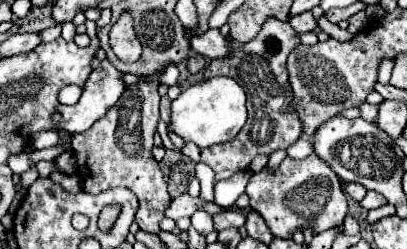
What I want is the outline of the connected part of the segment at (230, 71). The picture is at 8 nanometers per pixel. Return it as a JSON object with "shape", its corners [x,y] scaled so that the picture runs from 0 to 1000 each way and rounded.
{"shape":[[[658,72],[629,161],[600,185],[575,177],[575,161],[565,161],[570,217],[550,241],[516,249],[516,265],[501,273],[501,321],[526,313],[526,305],[565,305],[604,361],[604,386],[609,386],[609,482],[600,514],[565,570],[516,586],[506,602],[482,594],[477,578],[457,578],[452,594],[452,618],[462,635],[472,635],[477,651],[496,643],[526,683],[526,731],[565,715],[580,691],[609,683],[624,627],[668,618],[683,594],[708,594],[737,554],[742,498],[717,426],[722,386],[717,386],[717,353],[708,329],[708,289],[703,289],[708,217],[732,177],[737,177],[737,153],[708,88]]]}

